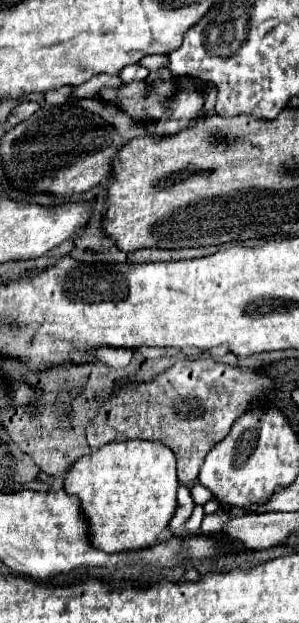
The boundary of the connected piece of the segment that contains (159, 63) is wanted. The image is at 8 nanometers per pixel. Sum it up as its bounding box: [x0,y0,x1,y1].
[141,56,167,70]

